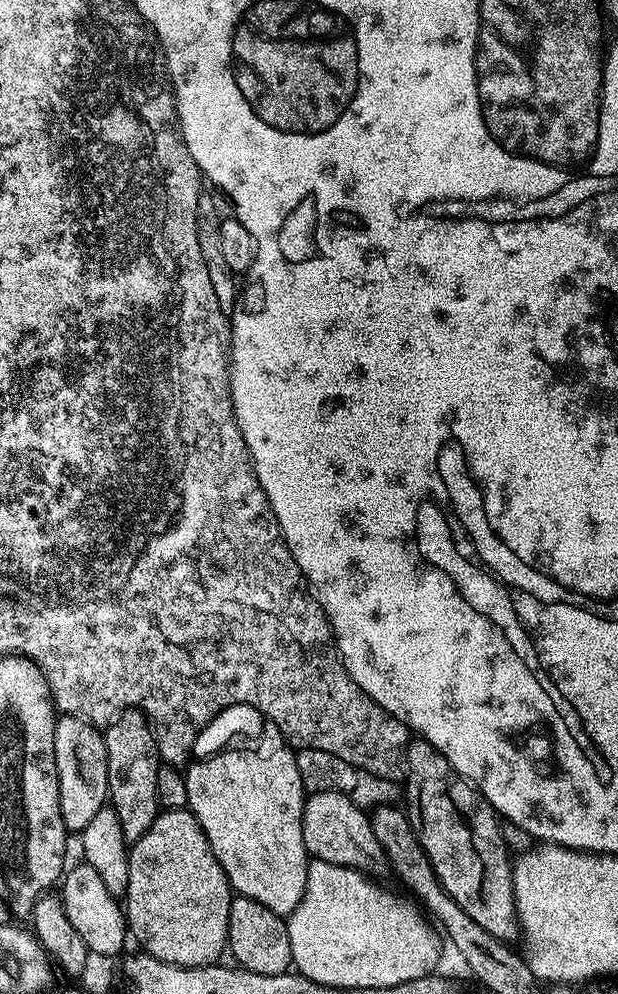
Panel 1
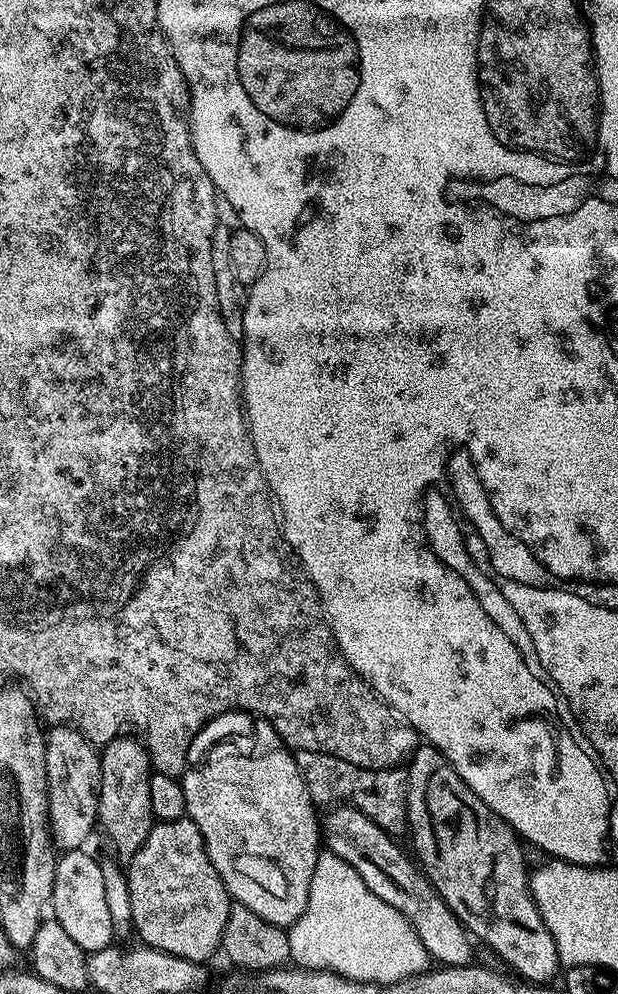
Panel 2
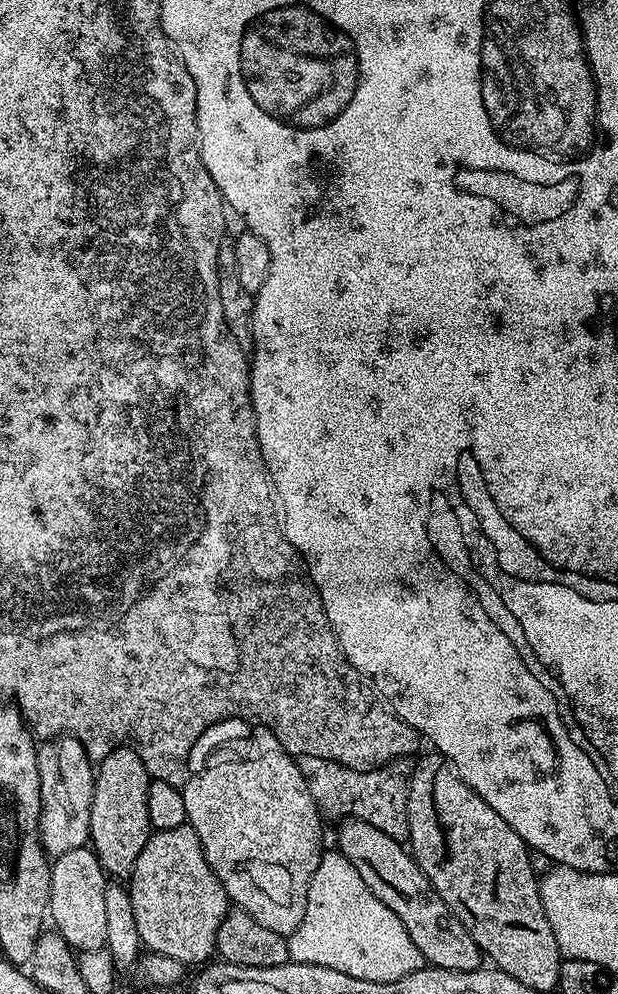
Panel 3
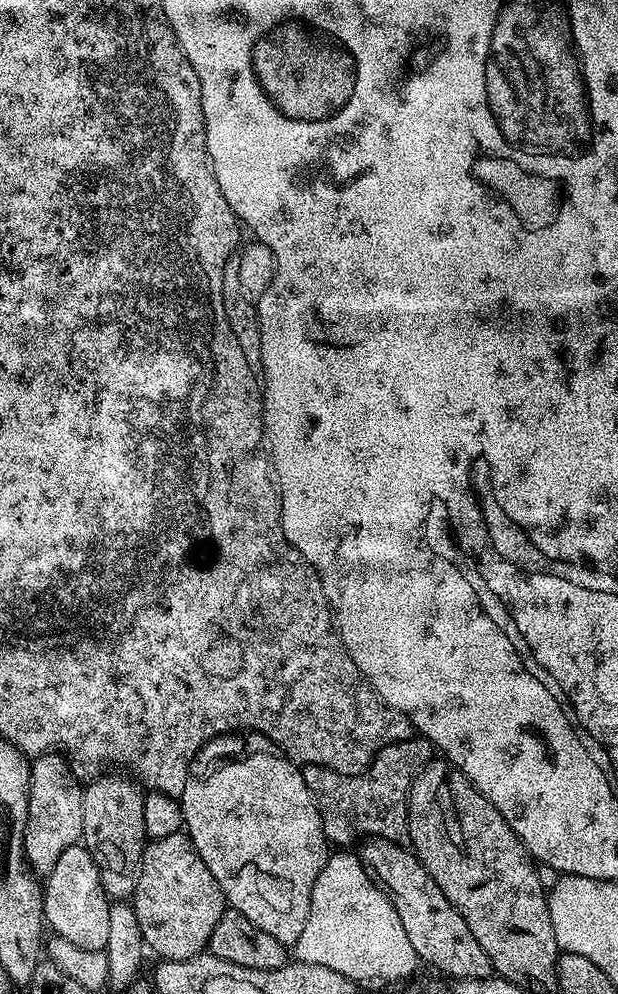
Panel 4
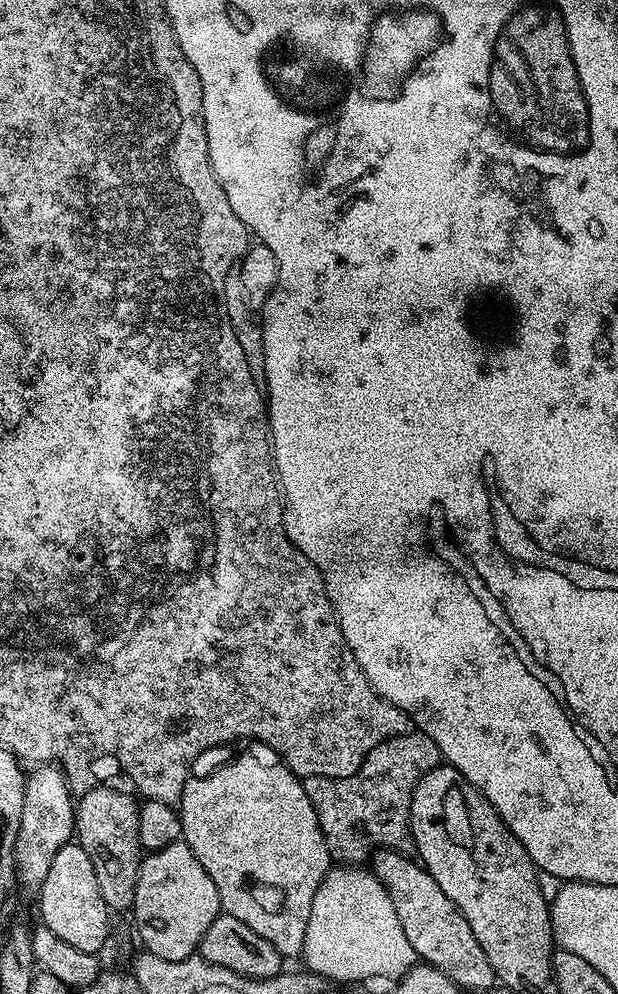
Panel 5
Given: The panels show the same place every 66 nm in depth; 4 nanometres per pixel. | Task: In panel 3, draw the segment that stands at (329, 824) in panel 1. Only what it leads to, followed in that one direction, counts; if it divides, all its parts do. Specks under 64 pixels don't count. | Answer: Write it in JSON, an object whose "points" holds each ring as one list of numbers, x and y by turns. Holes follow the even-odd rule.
{"points":[[346,822,335,829,335,847,358,870,362,882,370,886,370,890,406,926,406,934,410,934,410,942,418,946,421,957,431,967,445,968,469,972,481,967,482,953,474,938,458,922,458,918,448,909,446,902,434,890,434,886,426,878,426,874,416,865,409,849,390,834,382,834,370,822]]}

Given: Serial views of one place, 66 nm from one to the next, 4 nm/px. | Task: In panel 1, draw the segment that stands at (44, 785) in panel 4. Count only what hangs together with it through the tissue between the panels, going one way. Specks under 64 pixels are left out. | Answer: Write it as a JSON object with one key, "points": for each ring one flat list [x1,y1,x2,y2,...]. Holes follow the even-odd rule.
{"points":[[61,715,54,730,54,762,58,766,58,806,62,822,69,833,79,834,90,826,94,814,109,803,104,732,80,716]]}

